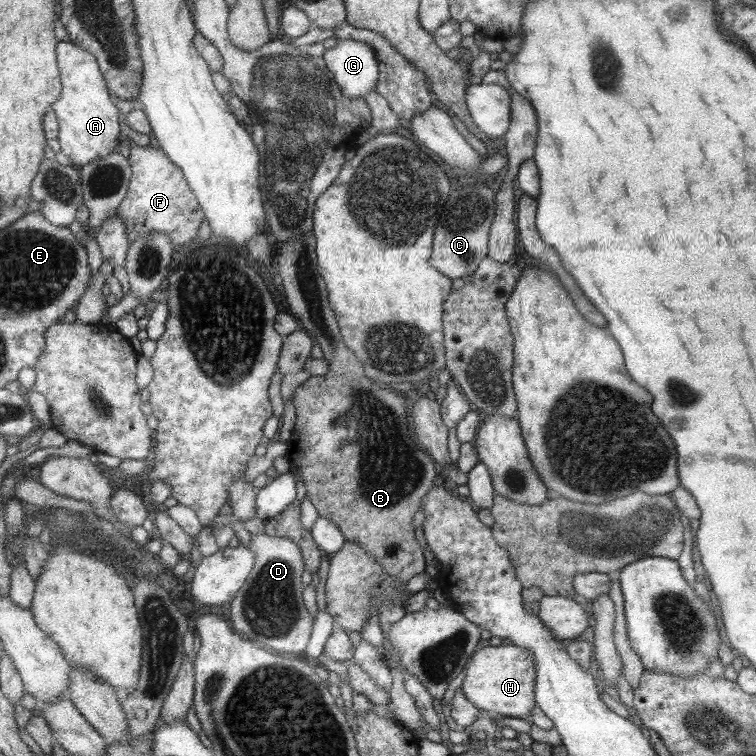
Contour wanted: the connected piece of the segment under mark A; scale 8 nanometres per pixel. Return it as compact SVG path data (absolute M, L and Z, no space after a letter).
M57 42L57 66L60 68L60 82L63 84L59 99L51 109L58 122L57 140L60 151L67 155L71 164L80 167L113 152L119 134L119 114L111 104L101 70L97 70L96 57L73 42Z

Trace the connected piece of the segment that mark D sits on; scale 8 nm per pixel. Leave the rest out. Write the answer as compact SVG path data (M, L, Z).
M255 534L249 538L249 551L253 553L253 566L249 570L247 580L240 586L239 592L233 600L226 605L231 606L229 620L233 622L233 630L245 634L251 641L265 644L275 652L299 654L303 652L309 642L309 630L311 630L311 618L303 608L301 602L301 572L303 572L303 560L301 560L300 547L293 540L283 536L269 536L267 534Z

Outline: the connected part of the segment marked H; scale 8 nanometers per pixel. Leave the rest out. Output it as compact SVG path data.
M483 643L473 652L464 670L464 681L461 683L460 690L463 696L477 709L485 710L493 714L494 717L529 720L529 710L536 705L536 667L531 652L527 652L527 650L519 648L519 646L513 646L513 644L490 646L487 643Z

